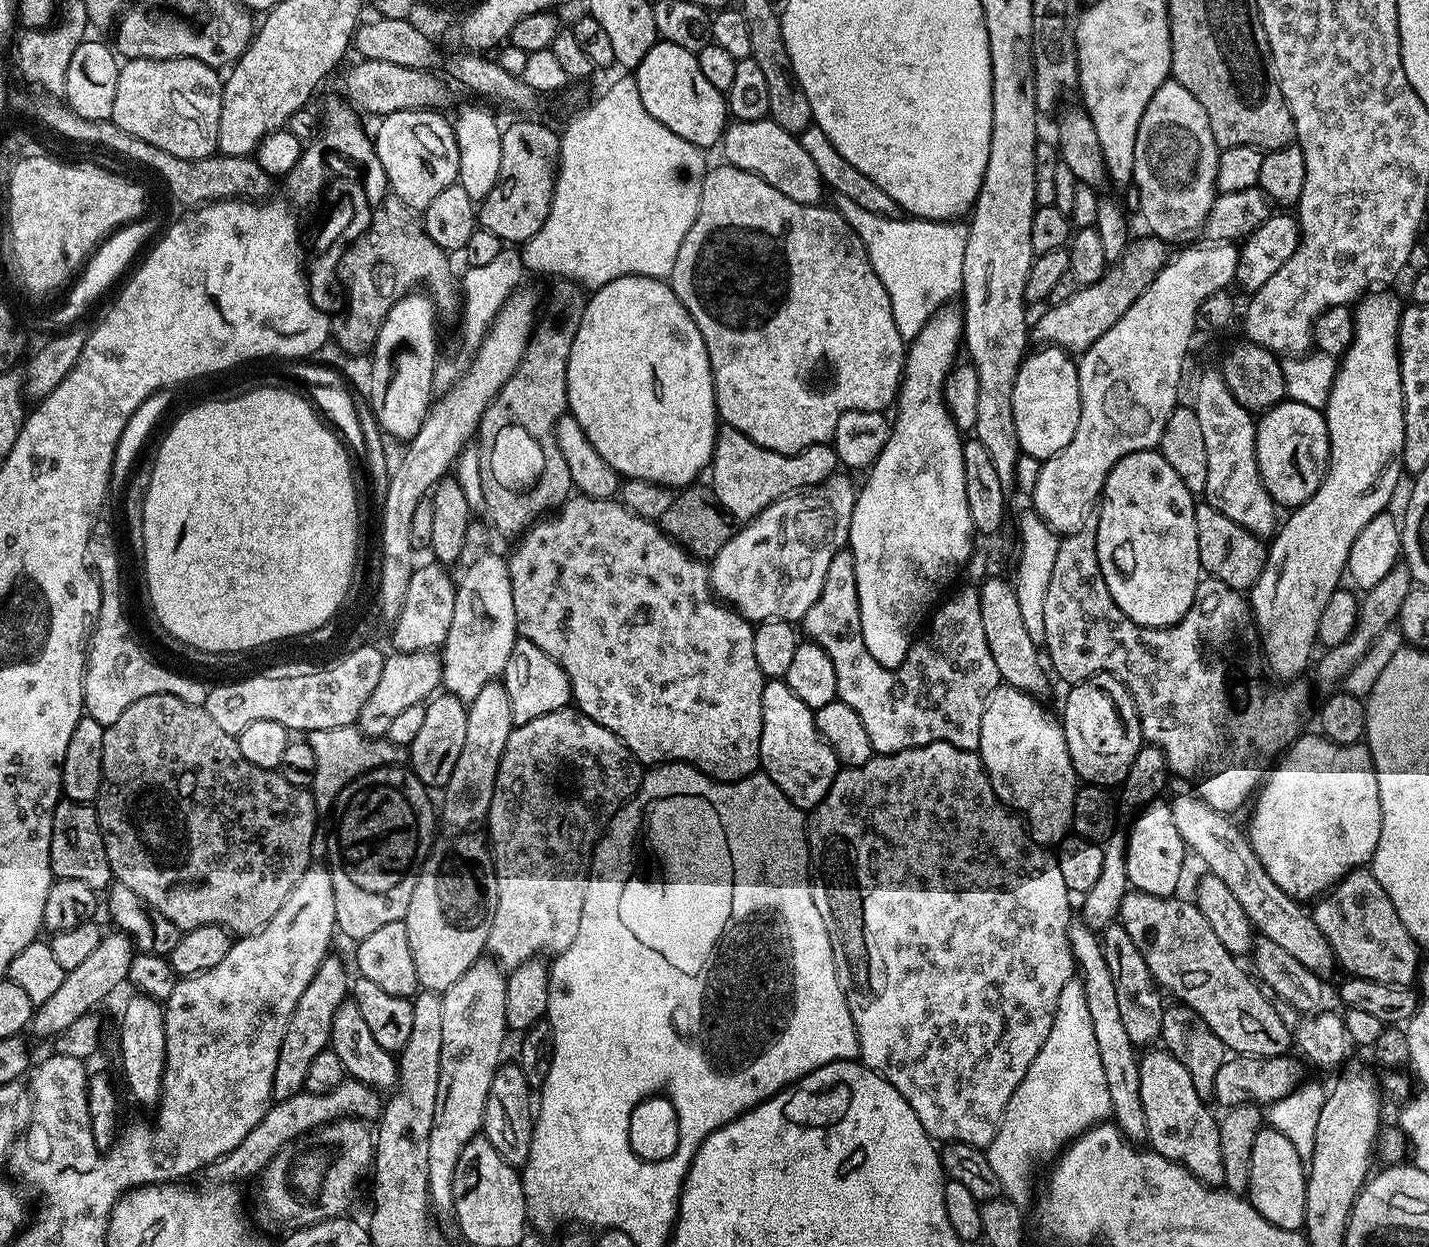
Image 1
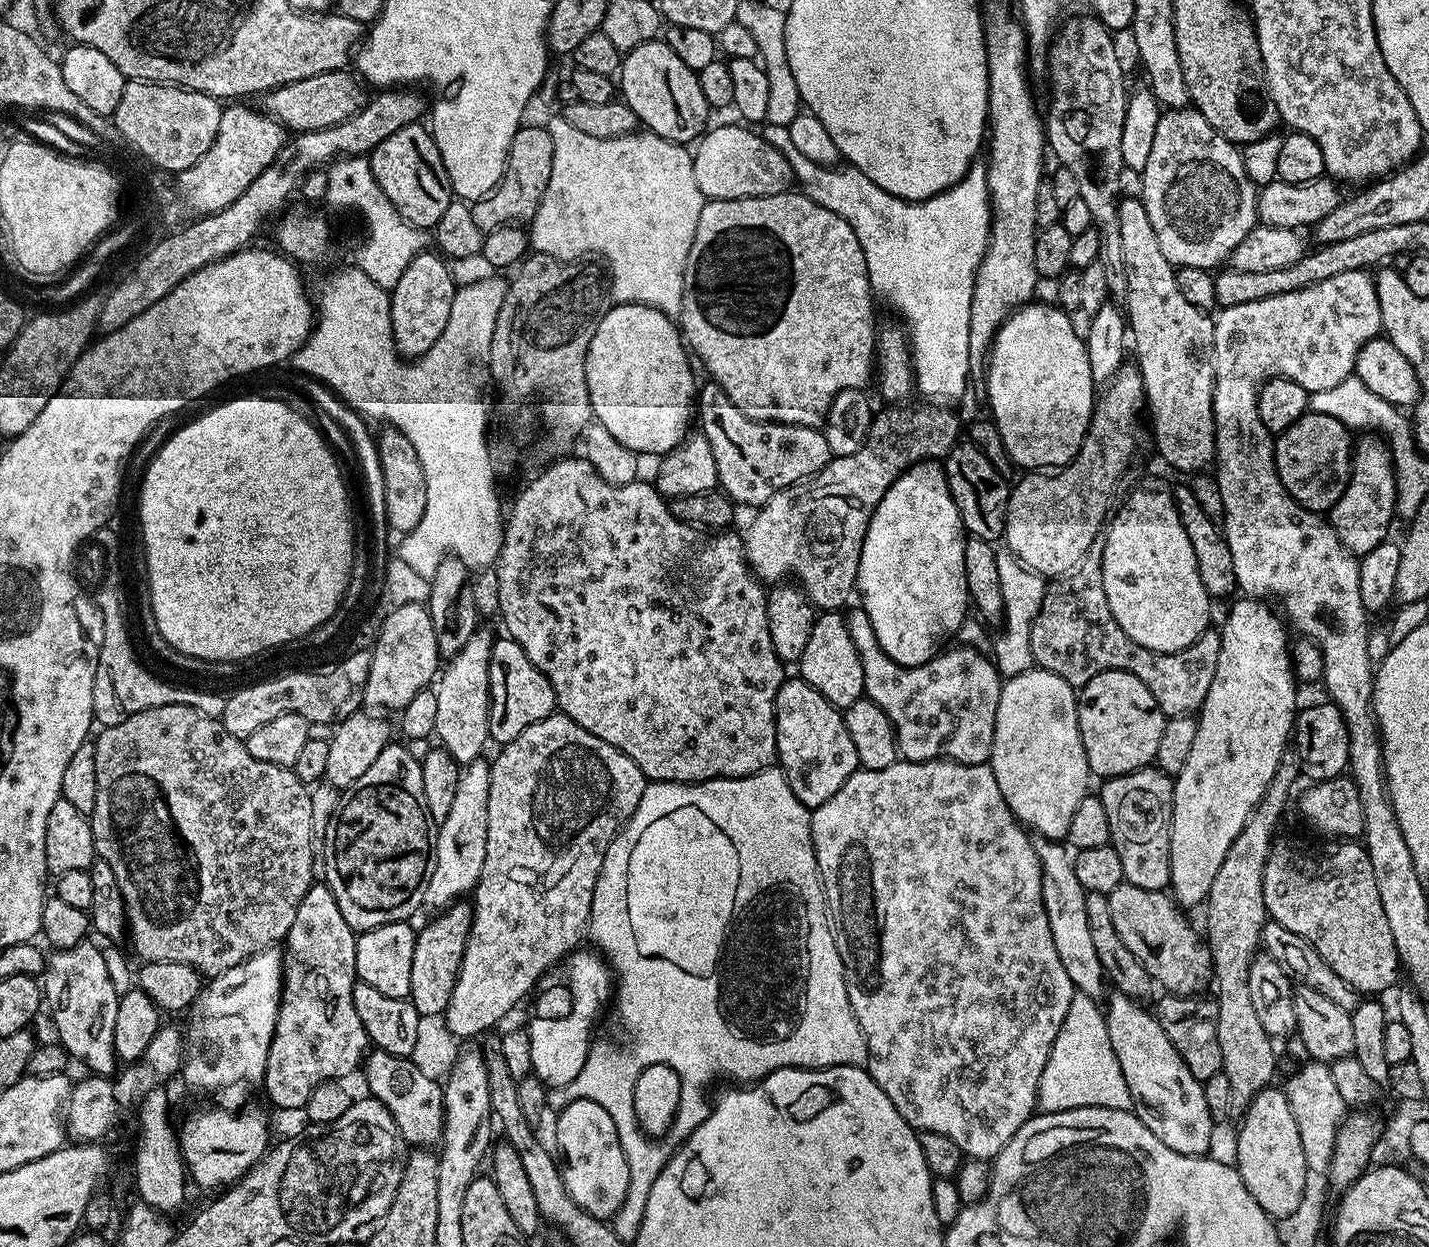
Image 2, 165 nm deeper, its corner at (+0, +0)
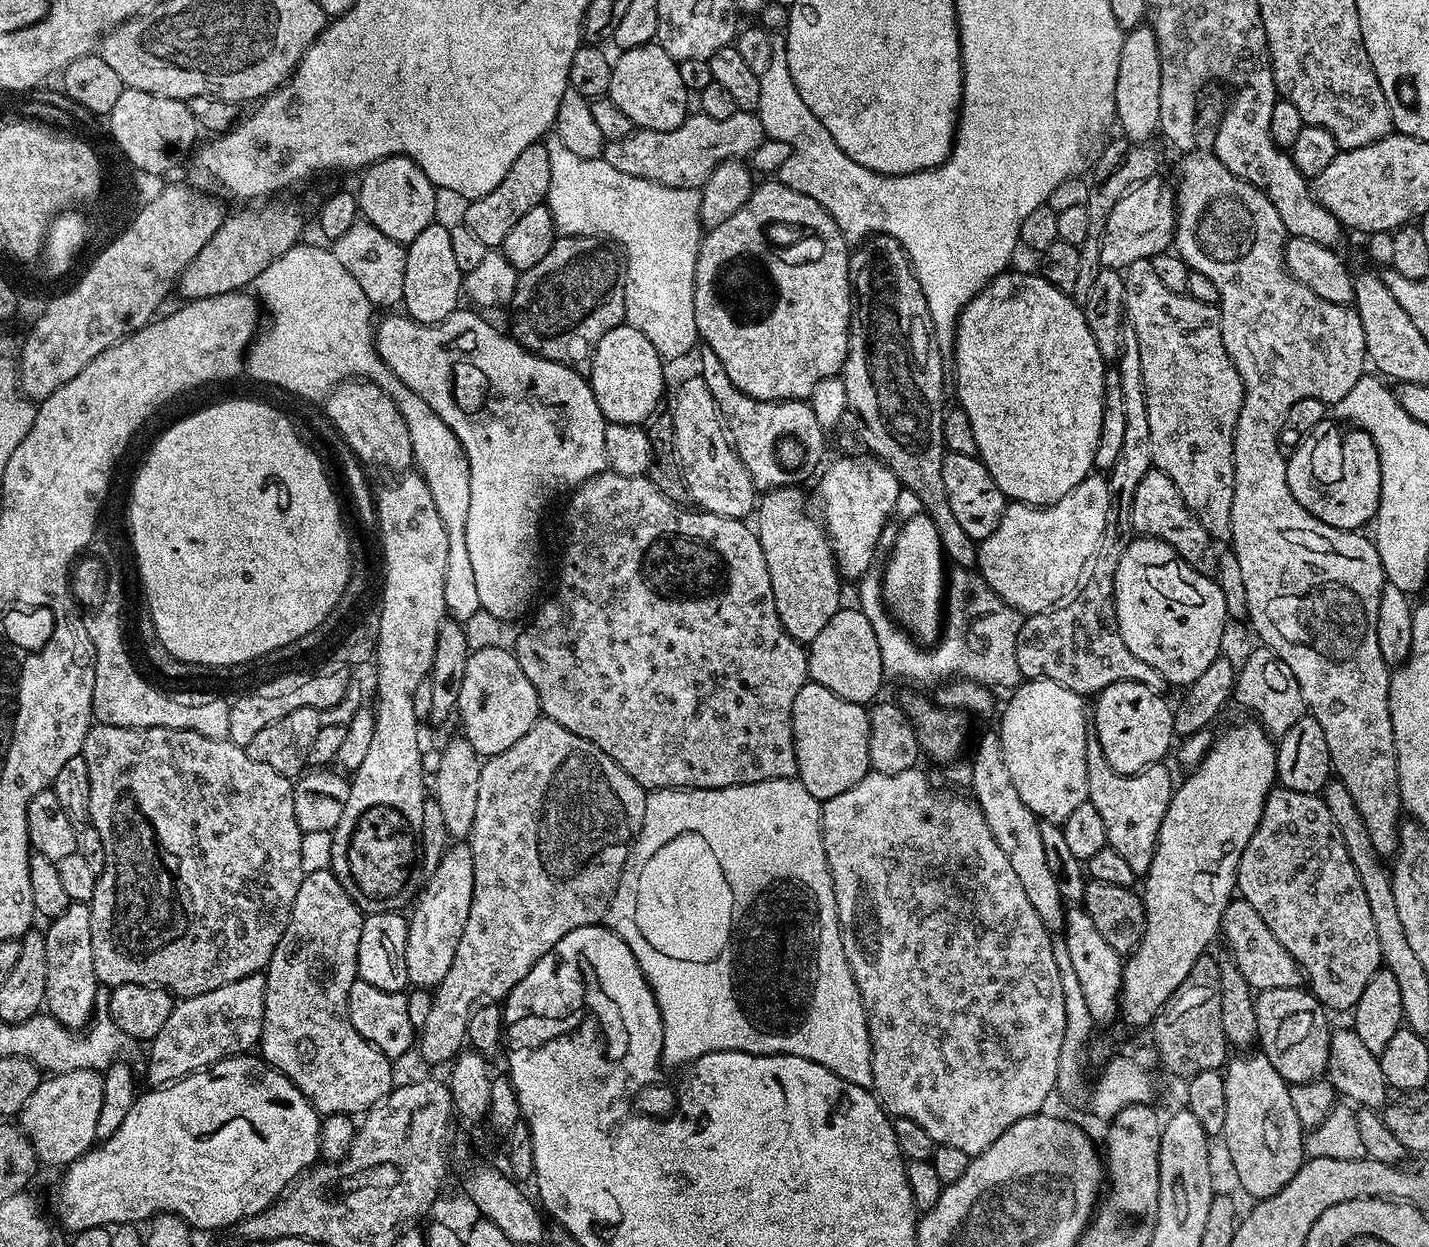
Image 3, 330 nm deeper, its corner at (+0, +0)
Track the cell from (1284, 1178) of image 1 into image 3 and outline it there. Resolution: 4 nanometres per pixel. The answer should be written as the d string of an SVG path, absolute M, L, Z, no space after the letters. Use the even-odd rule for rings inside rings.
M1240 1054L1235 1058L1229 1059L1224 1072L1224 1081L1226 1082L1226 1126L1222 1133L1222 1141L1224 1140L1224 1148L1228 1151L1228 1160L1232 1163L1232 1172L1236 1175L1236 1180L1252 1195L1256 1200L1265 1200L1268 1196L1278 1194L1278 1190L1282 1190L1282 1186L1286 1186L1286 1182L1290 1182L1290 1178L1294 1178L1294 1174L1298 1174L1298 1170L1303 1166L1306 1159L1306 1132L1300 1127L1298 1122L1298 1114L1294 1114L1294 1105L1290 1102L1290 1094L1288 1093L1289 1083L1283 1080L1278 1074L1278 1070L1274 1070L1274 1066L1270 1066L1268 1059L1263 1054L1255 1054L1256 1056L1248 1056L1252 1054Z

